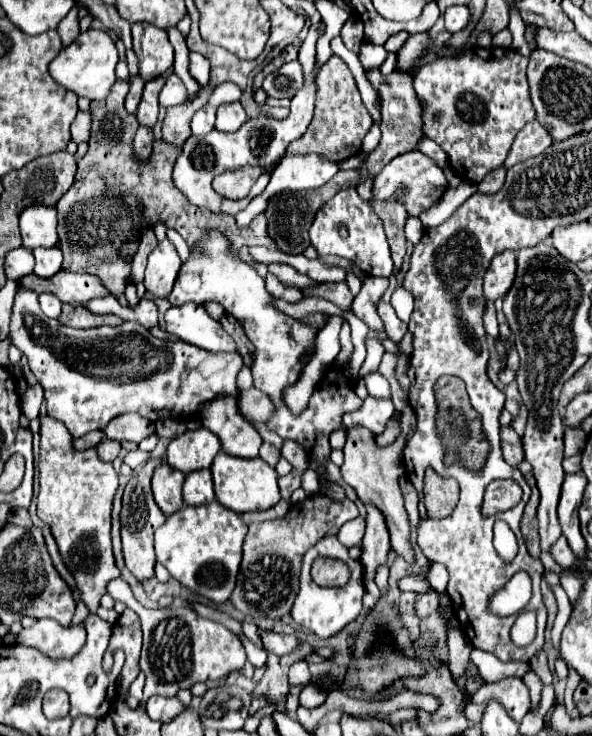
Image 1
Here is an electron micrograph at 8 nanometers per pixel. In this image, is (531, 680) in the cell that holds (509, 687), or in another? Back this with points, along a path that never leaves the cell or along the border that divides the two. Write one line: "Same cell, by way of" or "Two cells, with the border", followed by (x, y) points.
Two cells, with the border (522, 679), (522, 682), (524, 682), (526, 688), (528, 688), (530, 693), (531, 710)

